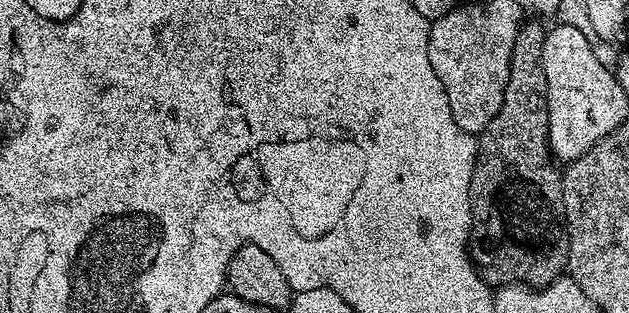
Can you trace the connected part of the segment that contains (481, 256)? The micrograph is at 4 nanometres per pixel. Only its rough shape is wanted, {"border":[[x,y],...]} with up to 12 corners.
{"border":[[547,29],[516,34],[477,137],[468,251],[494,290],[567,271]]}

